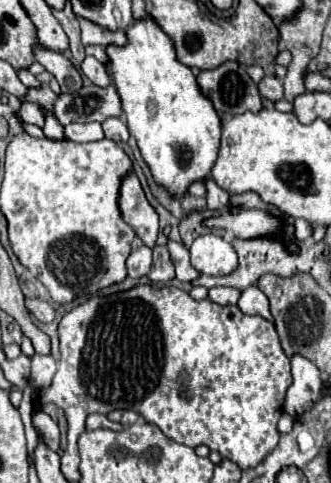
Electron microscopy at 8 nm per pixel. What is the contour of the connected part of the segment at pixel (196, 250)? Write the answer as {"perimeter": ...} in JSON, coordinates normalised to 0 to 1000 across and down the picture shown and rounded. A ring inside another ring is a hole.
{"perimeter":[[[619,482],[577,507],[577,549],[613,569],[692,569],[716,553],[716,524],[674,491]]]}

